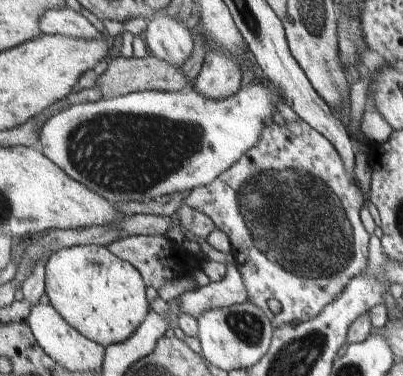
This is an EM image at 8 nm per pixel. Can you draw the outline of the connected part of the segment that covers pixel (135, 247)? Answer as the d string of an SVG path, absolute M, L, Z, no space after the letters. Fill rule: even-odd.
M134 235L121 238L118 242L113 242L108 247L120 258L137 266L145 276L148 286L157 288L157 291L161 290L163 286L167 286L169 282L181 282L181 278L189 279L194 274L194 271L197 270L204 271L211 279L211 282L226 280L229 274L227 264L212 262L207 258L204 262L201 262L195 255L191 255L189 246L181 246L181 242L171 242L165 235ZM163 266L167 268L167 272L165 272L167 276L163 276ZM169 268L171 268L171 272L169 272Z

